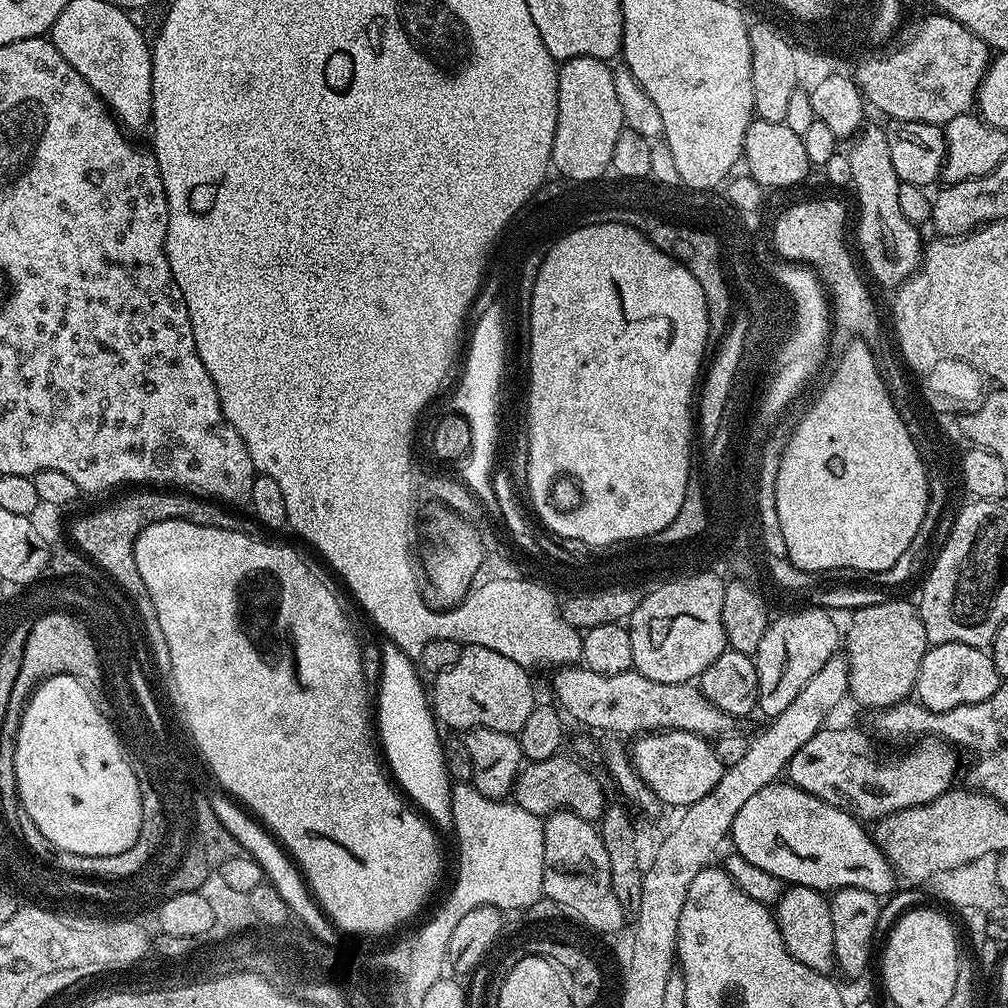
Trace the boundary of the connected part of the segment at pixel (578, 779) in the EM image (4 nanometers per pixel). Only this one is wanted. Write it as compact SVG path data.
M557 754L545 760L533 760L520 769L514 789L514 803L530 814L547 818L553 812L565 811L578 814L578 818L596 822L604 814L604 788L600 780L588 769L587 763L571 755Z

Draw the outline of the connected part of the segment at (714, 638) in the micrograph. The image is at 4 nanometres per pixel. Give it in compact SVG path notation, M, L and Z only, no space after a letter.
M712 576L683 580L644 596L626 621L632 668L654 682L686 684L695 681L726 650L720 584Z

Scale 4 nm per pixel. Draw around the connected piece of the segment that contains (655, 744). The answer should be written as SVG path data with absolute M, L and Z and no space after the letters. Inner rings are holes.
M677 728L672 732L646 732L637 735L631 744L630 755L637 774L664 806L673 804L676 810L683 810L689 804L698 802L698 798L706 798L706 794L710 794L714 786L718 786L718 778L722 778L724 773L724 764L718 762L715 747L705 737Z

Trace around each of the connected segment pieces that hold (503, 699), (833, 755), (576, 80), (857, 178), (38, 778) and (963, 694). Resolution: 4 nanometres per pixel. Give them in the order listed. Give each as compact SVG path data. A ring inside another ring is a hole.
M470 644L462 648L461 658L454 666L434 676L430 684L430 707L437 721L448 730L489 728L518 734L526 726L530 710L538 703L528 676L531 676L529 669L518 666L518 662L486 650L486 646Z
M825 726L790 758L786 769L787 783L806 790L830 806L838 806L864 822L875 822L898 810L929 804L957 783L957 749L948 741L934 736L917 739L909 752L897 760L876 760L868 749L868 736L856 728ZM868 784L876 787L880 796L868 796Z
M570 58L559 65L558 95L560 95L560 132L556 132L556 164L568 172L568 176L596 178L598 180L611 169L614 158L614 145L618 134L624 132L622 105L614 90L614 71L607 63L598 58Z
M870 124L861 127L858 135L851 141L852 149L847 149L846 152L852 175L851 187L856 188L856 200L860 203L860 225L856 228L856 240L860 243L858 256L863 267L872 271L873 278L882 287L895 290L910 279L920 266L921 229L911 224L898 207L901 183L898 174L894 174L894 162L890 159L888 133L883 127Z
M50 676L47 680L40 681L36 691L28 698L28 705L24 707L22 722L18 726L18 738L16 739L16 753L14 754L14 777L16 780L16 794L19 797L19 807L26 810L31 827L37 828L45 836L47 843L54 849L72 851L74 854L88 856L109 856L110 854L122 854L122 850L130 850L140 833L142 826L142 800L139 794L138 778L135 770L129 763L129 757L116 748L113 740L113 731L107 724L100 720L97 701L88 693L89 685L83 680L77 680L75 676Z
M958 642L934 644L929 647L927 654L922 658L922 666L918 670L914 696L919 703L925 704L930 710L945 712L946 710L954 710L958 706L977 704L986 698L990 698L990 694L994 694L1000 689L1001 683L1000 675L994 666L992 657L985 649L966 646Z

